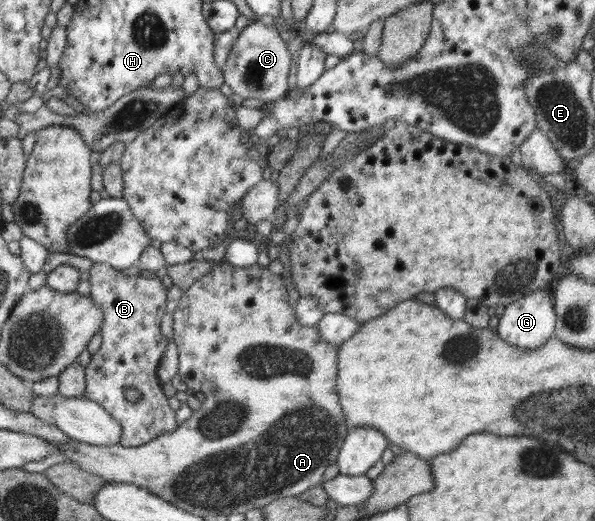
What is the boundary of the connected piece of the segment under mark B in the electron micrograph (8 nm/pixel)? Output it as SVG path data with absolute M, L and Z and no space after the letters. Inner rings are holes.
M94 263L89 272L90 297L103 311L103 322L101 346L91 355L91 361L84 370L86 387L83 397L97 402L118 421L122 428L121 446L135 448L172 433L178 427L176 412L170 408L157 376L157 367L168 345L160 329L166 313L168 288L161 282L161 277L126 276L104 263ZM128 386L139 391L139 401L125 399L123 388Z

